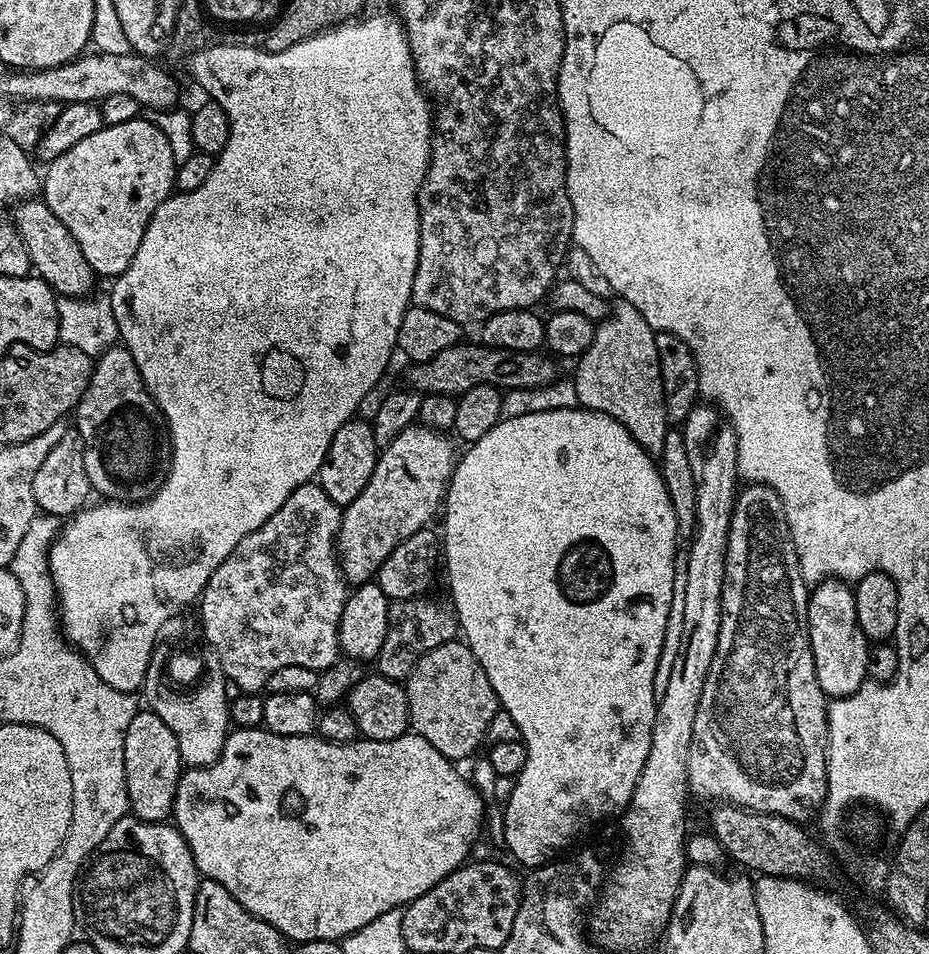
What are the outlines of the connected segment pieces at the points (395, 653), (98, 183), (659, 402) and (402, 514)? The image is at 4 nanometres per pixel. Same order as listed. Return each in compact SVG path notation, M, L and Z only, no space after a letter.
M415 598L397 600L389 603L386 638L382 638L382 650L378 650L374 661L375 671L387 680L407 681L414 670L418 658L446 642L457 639L458 621L455 611L447 603L439 604L436 600Z
M151 119L118 122L118 126L105 126L98 130L98 134L82 138L78 146L70 146L66 154L47 165L48 173L44 172L42 176L42 199L50 206L58 222L62 222L62 226L74 234L74 242L82 246L82 254L86 254L86 262L90 262L97 277L115 278L124 273L134 254L138 254L142 234L146 234L146 226L154 210L158 210L158 206L173 195L176 166L170 142L166 142L166 134L162 134Z
M623 302L611 305L610 311L603 320L595 325L596 333L588 349L578 358L580 364L576 368L574 383L577 390L579 407L588 408L591 412L601 412L626 426L630 434L638 443L652 455L659 457L664 443L668 440L668 427L670 421L664 405L664 391L662 390L662 374L658 366L658 346L656 345L656 332L634 310L634 306Z
M413 426L402 430L398 438L379 449L374 474L370 474L370 482L366 482L362 494L358 494L358 498L354 498L354 502L350 502L343 509L340 532L336 535L336 554L349 585L369 583L399 543L404 542L416 531L427 529L435 516L437 519L448 495L448 484L452 480L452 470L458 459L457 453L452 453L451 442L444 436L447 435L435 428Z

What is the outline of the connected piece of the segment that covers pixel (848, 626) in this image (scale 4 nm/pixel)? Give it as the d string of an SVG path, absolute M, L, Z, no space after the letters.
M829 578L811 589L808 597L808 637L818 686L825 697L849 696L866 683L870 641L858 626L856 593L845 581Z

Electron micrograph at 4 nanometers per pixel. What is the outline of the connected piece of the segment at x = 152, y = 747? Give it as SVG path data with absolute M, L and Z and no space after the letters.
M137 710L134 722L126 729L126 746L124 747L124 769L126 770L126 790L128 791L128 807L131 815L138 820L149 820L151 824L167 821L173 815L176 806L176 791L182 765L178 754L178 738L174 738L174 730L158 718L150 710Z

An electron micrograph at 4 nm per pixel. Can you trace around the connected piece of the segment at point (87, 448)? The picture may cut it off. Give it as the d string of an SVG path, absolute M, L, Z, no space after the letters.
M113 346L95 357L92 376L88 380L86 390L80 401L76 403L75 431L79 432L84 443L84 461L86 462L86 478L93 493L101 492L101 497L112 502L139 502L149 499L160 487L172 458L172 442L168 438L168 430L164 415L156 400L148 393L144 379L140 376L138 366L123 346Z

